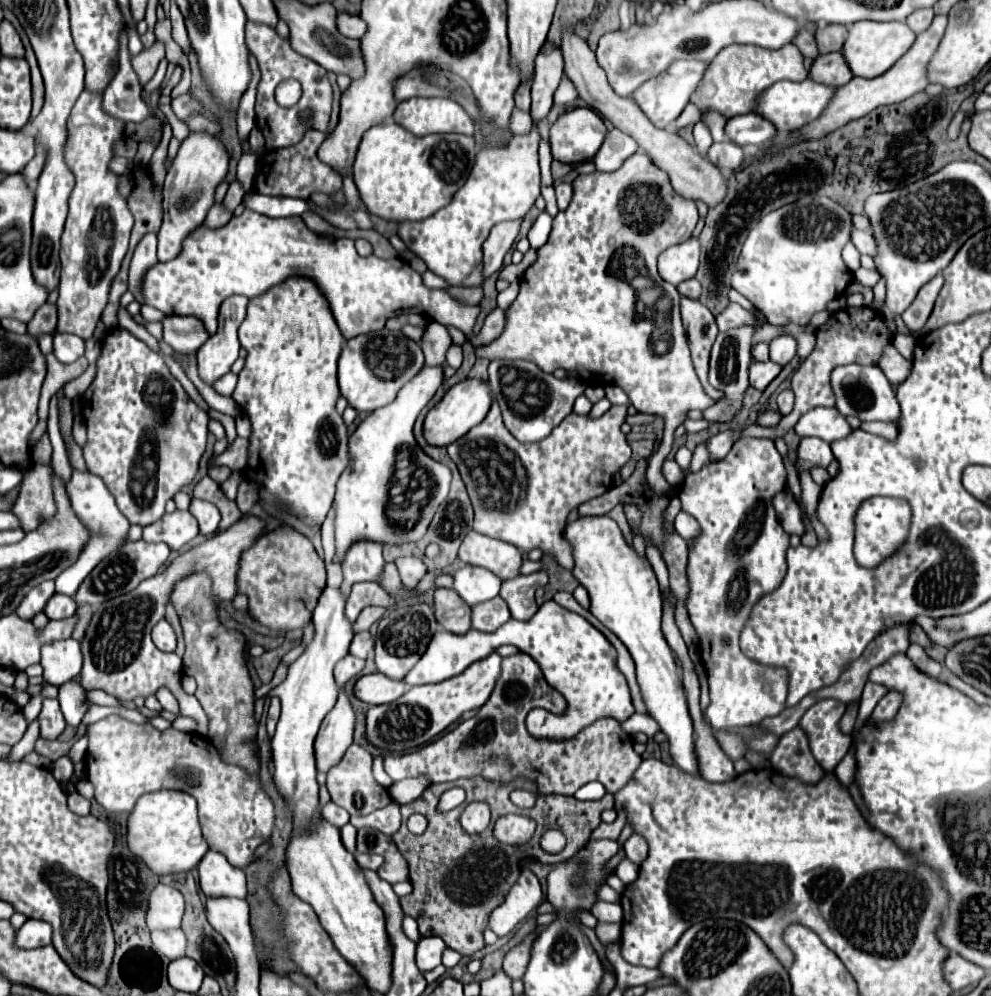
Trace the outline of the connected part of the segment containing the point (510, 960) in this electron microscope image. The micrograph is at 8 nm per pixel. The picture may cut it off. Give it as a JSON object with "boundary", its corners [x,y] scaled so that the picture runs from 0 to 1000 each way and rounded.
{"boundary":[[[543,931],[539,937],[535,937],[523,951],[519,951],[511,961],[509,961],[509,975],[515,983],[525,983],[529,979],[529,973],[533,969],[533,957],[537,951],[537,945],[541,943],[541,937],[545,937],[547,931]]]}

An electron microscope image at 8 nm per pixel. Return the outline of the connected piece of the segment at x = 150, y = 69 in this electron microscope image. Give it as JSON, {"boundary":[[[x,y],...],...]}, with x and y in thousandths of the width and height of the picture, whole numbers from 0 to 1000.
{"boundary":[[[155,41],[155,45],[151,49],[143,51],[137,57],[133,57],[133,67],[135,67],[135,71],[137,71],[137,75],[139,75],[143,85],[147,85],[155,77],[159,63],[165,59],[165,53],[168,53],[165,43],[163,41]]]}

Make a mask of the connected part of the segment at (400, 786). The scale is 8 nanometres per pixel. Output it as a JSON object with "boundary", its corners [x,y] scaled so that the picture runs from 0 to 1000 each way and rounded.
{"boundary":[[[422,778],[422,780],[412,780],[412,782],[396,786],[392,796],[396,802],[400,802],[400,806],[410,808],[410,806],[420,804],[434,788],[436,788],[436,784],[432,784],[430,778]]]}

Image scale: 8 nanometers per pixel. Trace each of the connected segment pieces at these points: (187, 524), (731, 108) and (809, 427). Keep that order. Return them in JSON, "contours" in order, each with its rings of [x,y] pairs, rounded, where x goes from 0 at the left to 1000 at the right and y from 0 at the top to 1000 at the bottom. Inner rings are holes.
{"contours":[[[[176,513],[161,519],[161,523],[145,529],[145,543],[168,545],[172,551],[182,553],[188,545],[200,539],[200,525],[192,513]]],[[[735,45],[716,63],[714,73],[706,81],[698,103],[710,115],[712,111],[727,111],[727,115],[743,117],[763,109],[765,97],[783,81],[811,81],[815,79],[815,69],[811,67],[811,57],[803,45],[793,45],[785,51],[775,51],[765,45]]],[[[821,409],[803,425],[803,435],[807,439],[827,439],[836,445],[854,439],[858,433],[858,427],[844,409]]]]}

